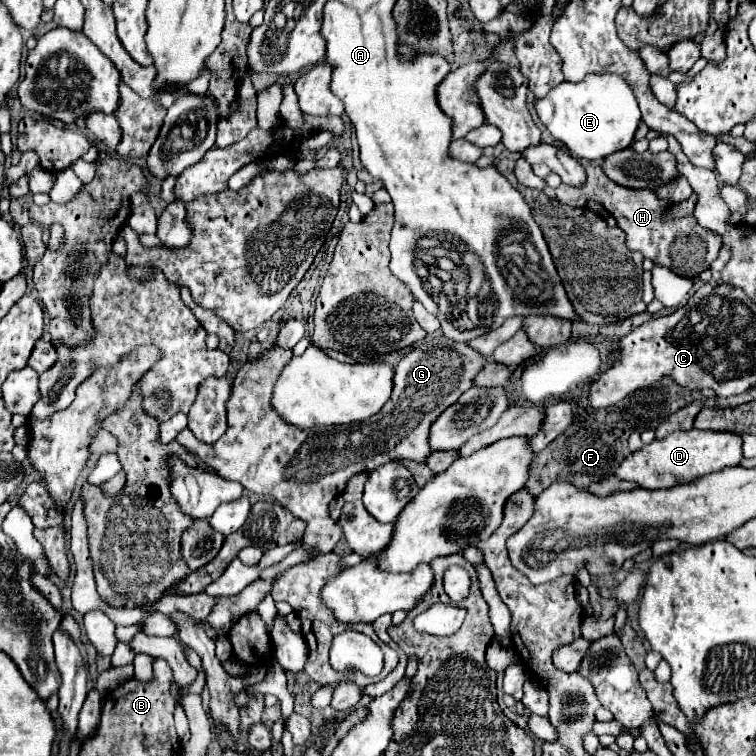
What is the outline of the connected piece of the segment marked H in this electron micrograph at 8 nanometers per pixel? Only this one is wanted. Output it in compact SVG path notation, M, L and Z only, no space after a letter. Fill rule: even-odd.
M587 165L585 173L587 173L587 179L581 187L559 185L553 191L551 187L545 187L543 193L547 197L553 195L553 199L557 199L559 203L565 203L574 208L585 207L589 199L599 201L609 211L609 215L617 219L617 225L625 231L627 247L631 251L643 253L643 257L649 257L653 263L661 263L669 267L677 275L697 277L701 271L709 269L709 265L717 259L719 249L721 249L721 237L709 229L703 229L693 215L667 217L667 211L673 207L669 205L669 201L659 199L655 191L651 189L627 189L627 187L615 185L597 165Z

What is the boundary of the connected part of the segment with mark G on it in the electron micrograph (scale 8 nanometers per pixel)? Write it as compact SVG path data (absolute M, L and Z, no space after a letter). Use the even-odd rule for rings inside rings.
M445 335L435 337L431 341L425 341L417 345L411 353L407 353L399 365L395 367L395 387L391 399L385 403L381 413L369 417L369 421L345 425L345 427L313 427L313 429L301 429L291 423L287 423L273 407L271 407L271 395L273 387L277 383L279 373L283 367L291 361L293 351L271 347L269 351L261 353L259 357L247 361L233 379L233 395L227 403L227 433L213 445L207 445L203 441L197 441L189 427L185 427L177 435L177 443L193 451L201 457L201 461L209 467L213 467L221 477L239 481L245 489L249 489L255 495L275 499L285 509L289 509L295 517L303 519L307 523L305 535L303 535L303 547L313 547L313 557L317 553L327 553L337 547L337 541L341 539L341 529L335 525L335 521L329 517L329 501L343 493L347 481L357 473L371 473L377 465L383 465L385 461L395 459L409 459L417 463L425 463L431 447L429 447L429 427L433 421L449 407L453 405L461 393L465 393L469 387L473 387L475 375L487 365L487 359L469 347L467 343L459 343L453 339L447 339Z

